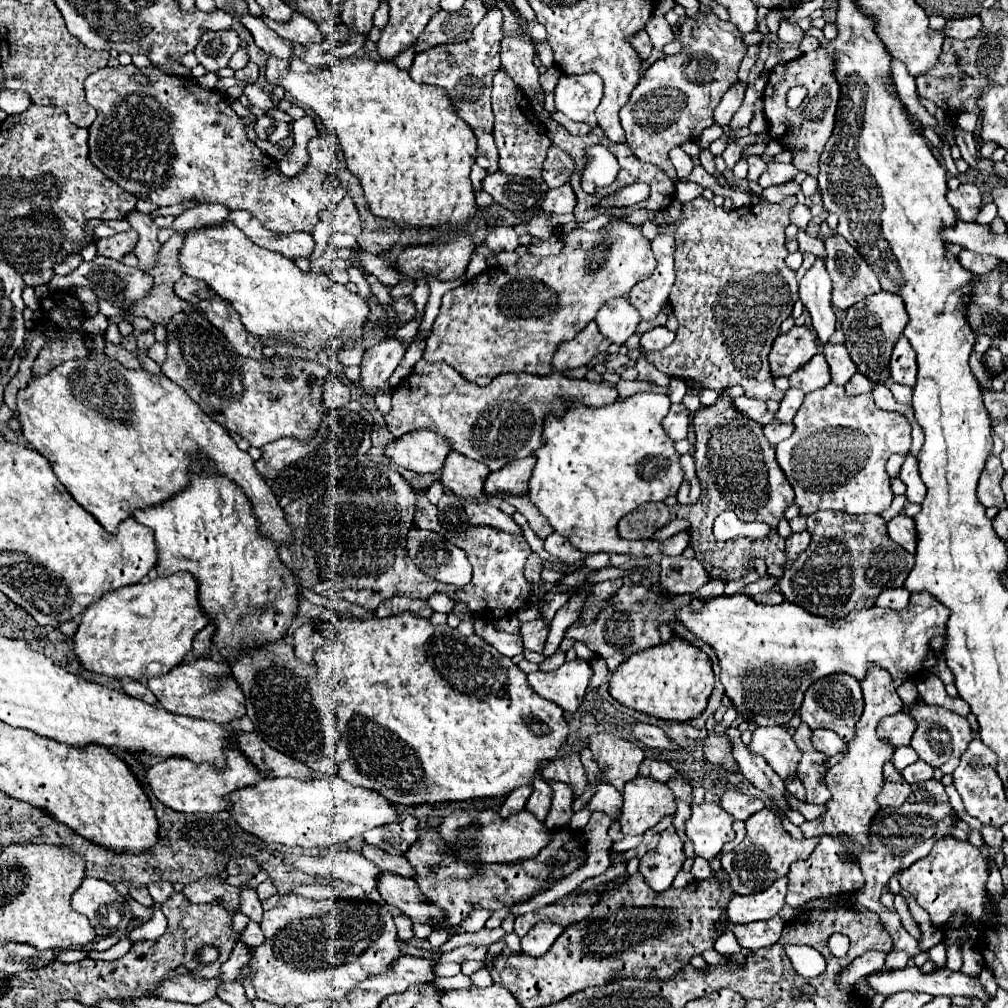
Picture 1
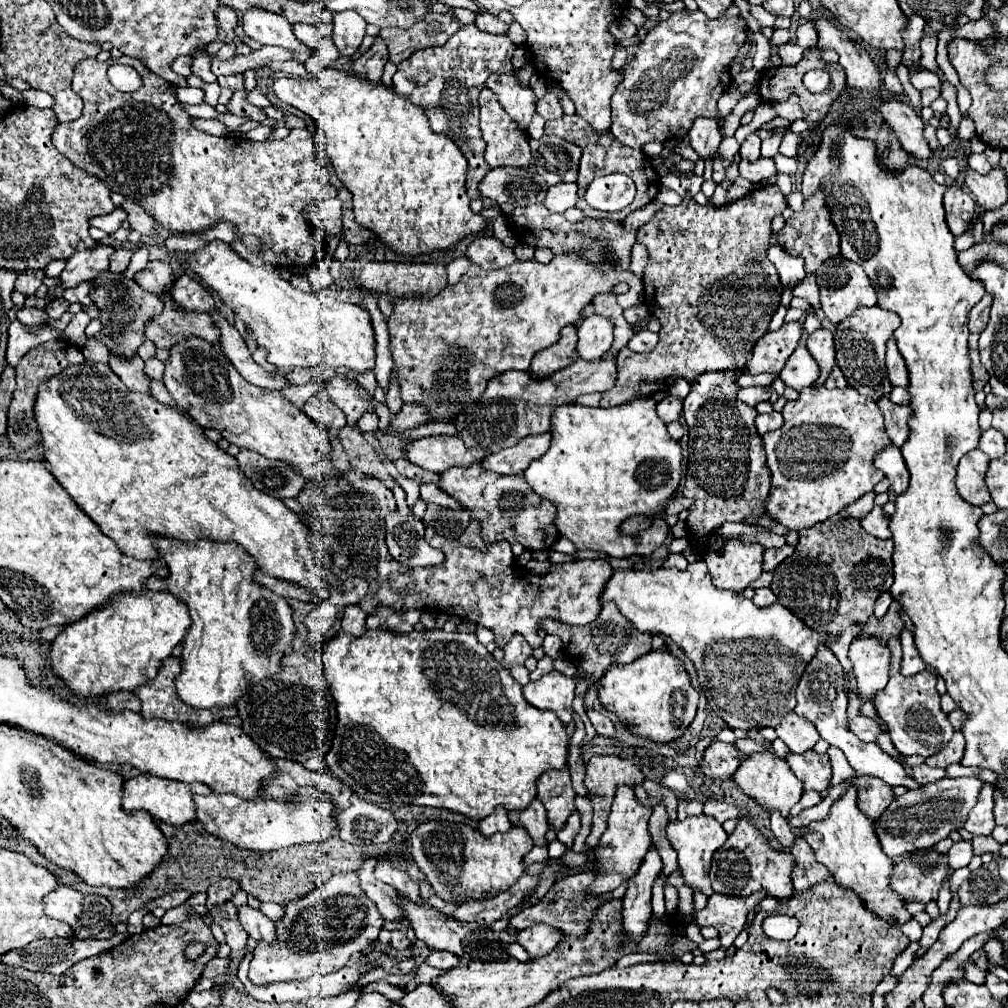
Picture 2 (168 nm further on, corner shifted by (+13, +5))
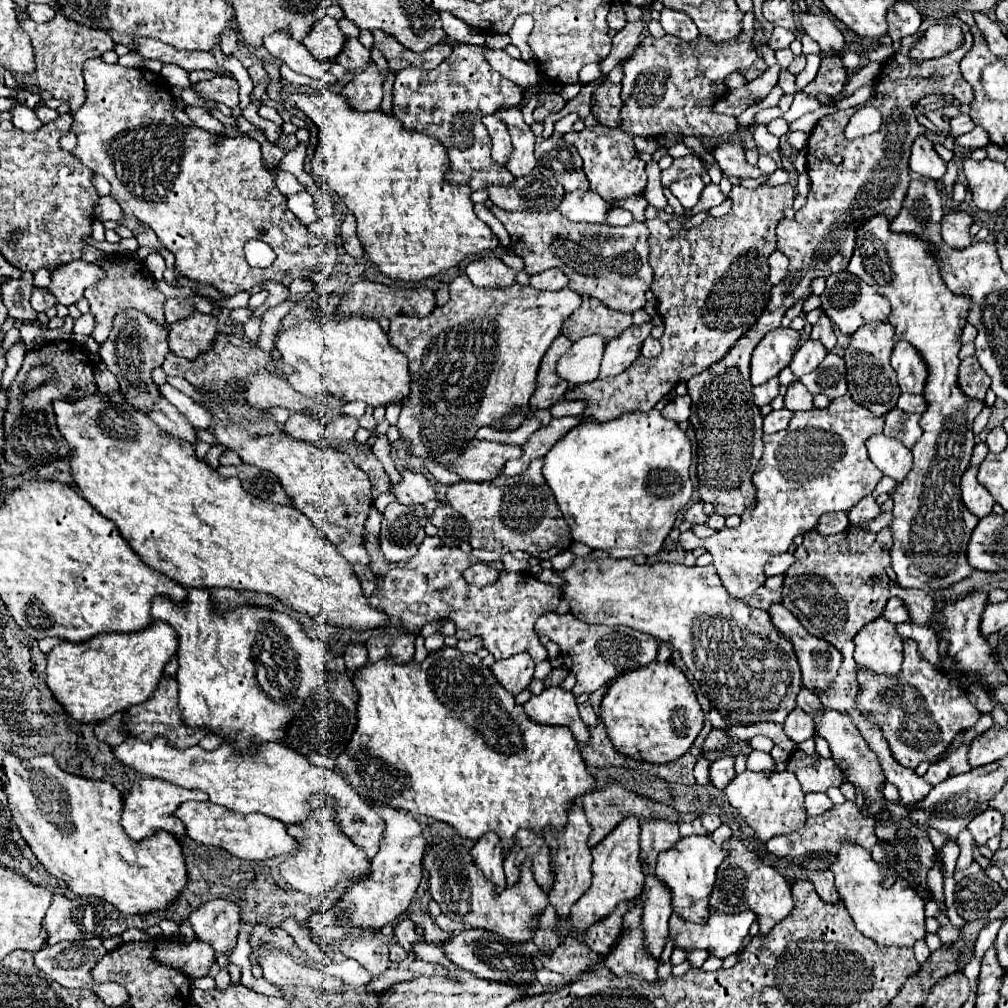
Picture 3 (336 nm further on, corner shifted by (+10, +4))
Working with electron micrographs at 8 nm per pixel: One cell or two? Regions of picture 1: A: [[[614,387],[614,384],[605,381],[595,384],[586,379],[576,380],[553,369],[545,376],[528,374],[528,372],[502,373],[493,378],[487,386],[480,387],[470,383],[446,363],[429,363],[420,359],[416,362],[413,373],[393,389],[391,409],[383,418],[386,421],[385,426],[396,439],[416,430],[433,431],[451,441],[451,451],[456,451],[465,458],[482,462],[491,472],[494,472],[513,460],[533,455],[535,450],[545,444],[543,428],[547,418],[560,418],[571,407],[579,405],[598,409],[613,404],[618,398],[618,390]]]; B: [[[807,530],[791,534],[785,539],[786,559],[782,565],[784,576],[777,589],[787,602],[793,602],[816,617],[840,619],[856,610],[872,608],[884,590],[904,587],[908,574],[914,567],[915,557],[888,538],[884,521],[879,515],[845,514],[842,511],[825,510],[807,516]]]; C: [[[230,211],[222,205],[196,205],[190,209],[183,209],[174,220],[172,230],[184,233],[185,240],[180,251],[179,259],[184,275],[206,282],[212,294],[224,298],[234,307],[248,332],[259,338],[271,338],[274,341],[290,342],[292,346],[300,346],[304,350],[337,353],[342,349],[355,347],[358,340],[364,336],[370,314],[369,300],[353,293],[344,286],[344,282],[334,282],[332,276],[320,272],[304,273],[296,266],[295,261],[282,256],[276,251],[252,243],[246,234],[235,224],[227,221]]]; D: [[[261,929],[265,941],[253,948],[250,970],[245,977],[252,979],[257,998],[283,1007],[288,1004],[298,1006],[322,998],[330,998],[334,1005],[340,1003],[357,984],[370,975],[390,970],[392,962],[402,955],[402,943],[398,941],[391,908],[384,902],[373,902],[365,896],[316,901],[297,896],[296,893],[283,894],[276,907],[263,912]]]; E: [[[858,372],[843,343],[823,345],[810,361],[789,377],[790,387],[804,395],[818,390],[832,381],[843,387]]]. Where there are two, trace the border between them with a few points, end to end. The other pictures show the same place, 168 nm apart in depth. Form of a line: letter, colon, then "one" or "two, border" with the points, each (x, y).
A: one
B: two, border (807, 530), (810, 538), (807, 547), (785, 569)
C: two, border (226, 221), (224, 220), (216, 225), (191, 229), (184, 233)
D: one
E: two, border (821, 350), (820, 353), (827, 363), (831, 380)

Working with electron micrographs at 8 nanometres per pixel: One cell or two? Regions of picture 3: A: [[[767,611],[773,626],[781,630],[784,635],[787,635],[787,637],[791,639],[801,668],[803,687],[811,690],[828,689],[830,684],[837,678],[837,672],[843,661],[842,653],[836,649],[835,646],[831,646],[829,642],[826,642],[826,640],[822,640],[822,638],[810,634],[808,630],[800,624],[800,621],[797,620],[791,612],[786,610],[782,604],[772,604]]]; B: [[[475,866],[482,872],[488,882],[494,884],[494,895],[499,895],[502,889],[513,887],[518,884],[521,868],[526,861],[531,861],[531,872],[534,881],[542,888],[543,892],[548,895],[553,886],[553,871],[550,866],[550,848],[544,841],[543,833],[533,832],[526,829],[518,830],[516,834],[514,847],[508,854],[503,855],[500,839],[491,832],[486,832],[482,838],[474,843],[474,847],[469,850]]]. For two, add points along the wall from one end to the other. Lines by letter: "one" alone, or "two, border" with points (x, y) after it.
A: one
B: two, border (505, 855), (502, 859), (502, 868), (507, 886)

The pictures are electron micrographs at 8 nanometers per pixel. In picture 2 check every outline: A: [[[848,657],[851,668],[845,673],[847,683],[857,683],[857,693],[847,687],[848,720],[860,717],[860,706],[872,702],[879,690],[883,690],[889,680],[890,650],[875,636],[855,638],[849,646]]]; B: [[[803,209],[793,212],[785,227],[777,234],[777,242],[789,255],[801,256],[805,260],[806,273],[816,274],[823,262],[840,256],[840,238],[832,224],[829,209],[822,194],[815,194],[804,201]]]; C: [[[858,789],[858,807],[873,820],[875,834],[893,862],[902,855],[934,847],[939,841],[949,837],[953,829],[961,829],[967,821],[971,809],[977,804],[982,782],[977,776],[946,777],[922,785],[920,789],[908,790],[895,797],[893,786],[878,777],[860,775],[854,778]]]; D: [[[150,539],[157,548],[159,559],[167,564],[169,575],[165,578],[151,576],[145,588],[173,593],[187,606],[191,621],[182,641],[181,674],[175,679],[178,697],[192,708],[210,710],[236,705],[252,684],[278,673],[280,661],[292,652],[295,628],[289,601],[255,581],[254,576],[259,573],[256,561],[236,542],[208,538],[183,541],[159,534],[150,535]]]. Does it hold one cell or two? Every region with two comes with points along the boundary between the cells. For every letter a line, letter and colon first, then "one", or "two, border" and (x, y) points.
A: one
B: one
C: two, border (895, 797), (883, 810), (873, 822)
D: one

